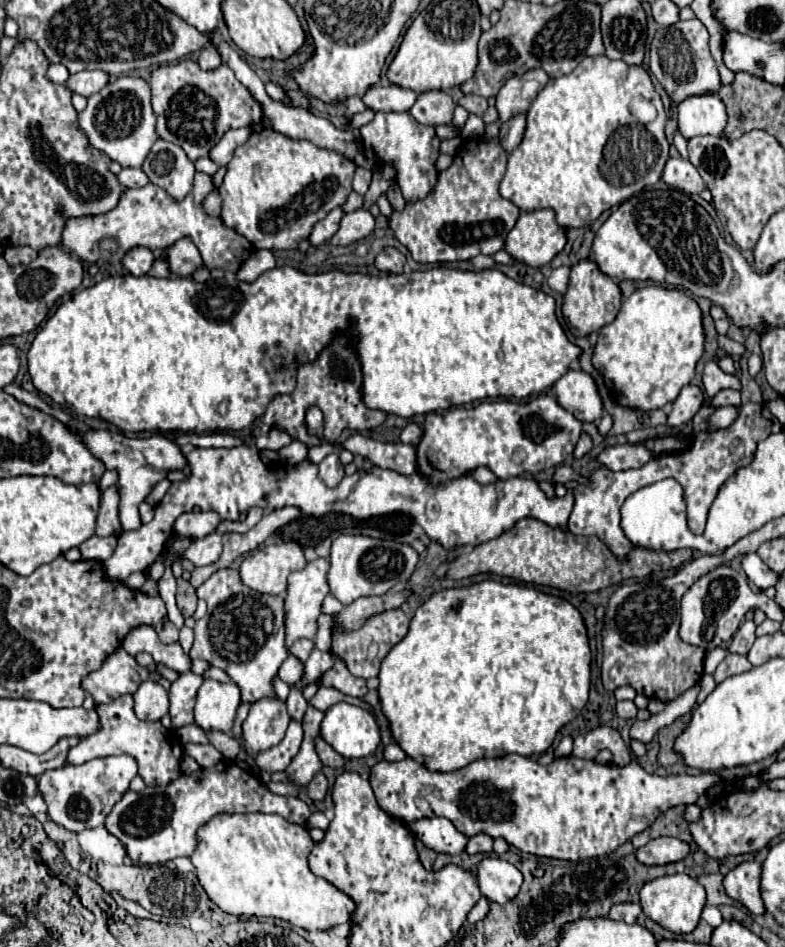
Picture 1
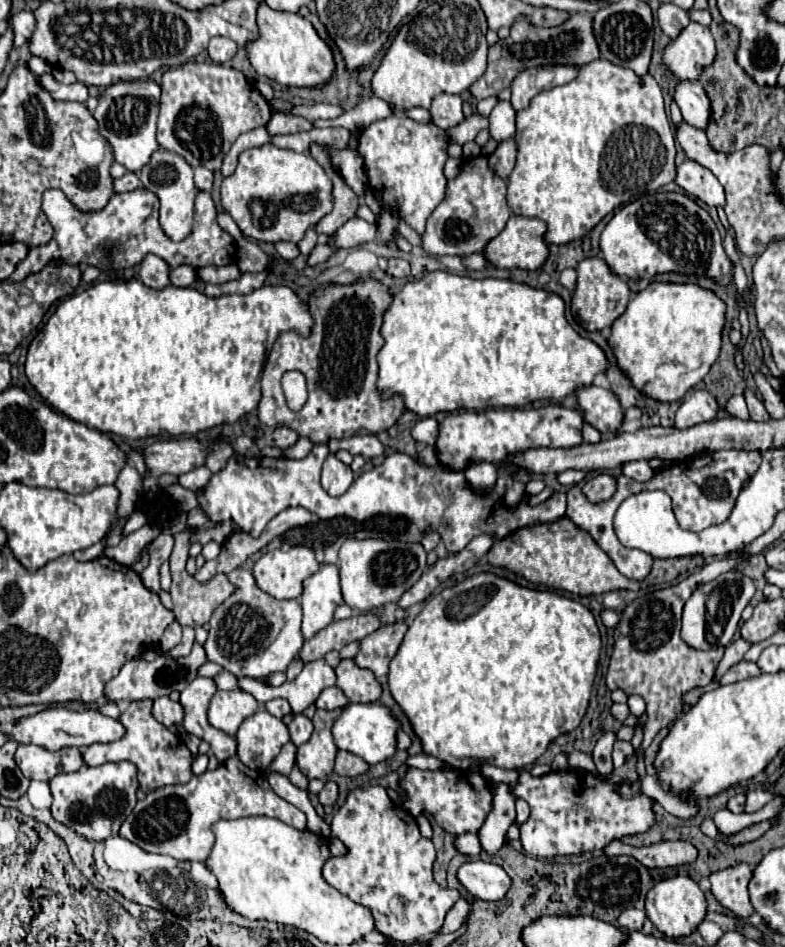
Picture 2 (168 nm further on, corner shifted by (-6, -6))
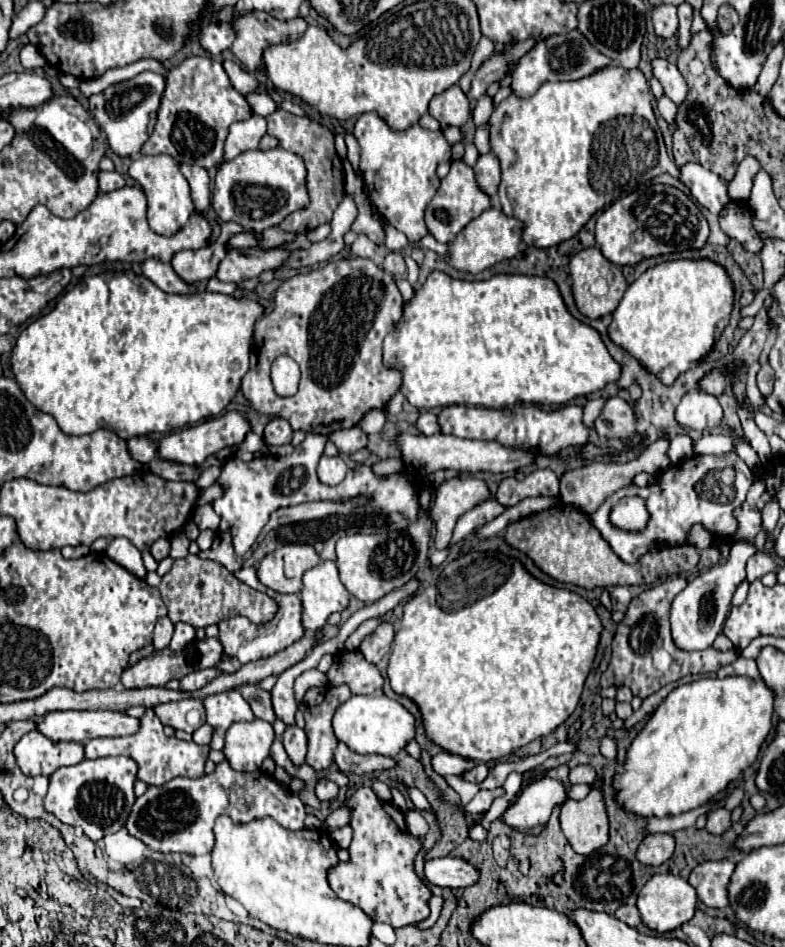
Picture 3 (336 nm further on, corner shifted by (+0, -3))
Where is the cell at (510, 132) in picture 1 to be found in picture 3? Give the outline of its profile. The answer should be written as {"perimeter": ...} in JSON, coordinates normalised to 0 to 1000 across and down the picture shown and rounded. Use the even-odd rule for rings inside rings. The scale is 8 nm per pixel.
{"perimeter":[[[628,161],[610,165],[603,180],[605,180],[608,192],[615,199],[615,203],[620,203],[623,207],[631,207],[636,192],[638,192],[638,173],[636,173],[633,165]]]}

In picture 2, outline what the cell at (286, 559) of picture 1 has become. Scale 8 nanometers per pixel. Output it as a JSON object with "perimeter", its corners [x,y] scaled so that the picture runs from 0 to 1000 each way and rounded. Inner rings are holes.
{"perimeter":[[[361,573],[358,579],[353,582],[345,582],[345,584],[338,584],[322,599],[322,607],[325,607],[325,614],[327,618],[353,630],[353,633],[378,633],[386,624],[386,614],[399,607],[409,597],[404,595],[401,590],[401,584],[399,580],[394,580],[391,577],[375,576],[368,577],[366,573]]]}

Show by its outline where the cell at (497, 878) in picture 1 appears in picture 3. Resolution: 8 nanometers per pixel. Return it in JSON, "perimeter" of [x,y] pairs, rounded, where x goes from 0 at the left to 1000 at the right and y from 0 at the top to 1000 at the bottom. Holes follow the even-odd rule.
{"perimeter":[[[552,906],[541,912],[541,927],[562,938],[597,938],[610,931],[610,919],[590,906]]]}

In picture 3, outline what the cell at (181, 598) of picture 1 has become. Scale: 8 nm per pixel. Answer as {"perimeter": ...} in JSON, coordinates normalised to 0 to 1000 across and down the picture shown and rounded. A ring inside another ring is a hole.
{"perimeter":[[[243,585],[233,591],[220,593],[218,602],[208,608],[203,617],[203,625],[215,644],[215,655],[220,659],[236,657],[243,659],[246,663],[261,663],[276,659],[279,655],[297,648],[312,648],[325,659],[338,659],[353,646],[350,634],[345,634],[340,627],[327,625],[315,617],[304,615],[282,596],[271,591],[256,591],[254,587],[243,587]]]}

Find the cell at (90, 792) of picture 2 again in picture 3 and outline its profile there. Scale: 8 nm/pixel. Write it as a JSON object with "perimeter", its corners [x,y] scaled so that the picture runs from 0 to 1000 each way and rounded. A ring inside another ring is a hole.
{"perimeter":[[[136,798],[136,800],[124,800],[124,803],[106,803],[96,809],[75,811],[65,817],[62,836],[57,841],[57,855],[73,862],[80,870],[103,872],[106,879],[116,887],[129,887],[131,883],[154,876],[162,862],[167,860],[167,853],[172,847],[172,838],[169,838],[172,815],[175,815],[175,807],[164,798]]]}

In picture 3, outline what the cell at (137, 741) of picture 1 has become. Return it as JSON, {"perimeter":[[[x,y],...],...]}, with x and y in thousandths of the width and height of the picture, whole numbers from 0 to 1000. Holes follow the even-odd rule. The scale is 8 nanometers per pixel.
{"perimeter":[[[185,748],[185,754],[177,758],[180,767],[172,775],[159,777],[159,779],[124,779],[124,781],[111,781],[106,786],[108,790],[108,800],[131,800],[131,798],[152,798],[159,796],[169,800],[177,809],[175,813],[175,824],[185,826],[187,830],[205,830],[213,824],[220,824],[225,819],[259,819],[261,803],[266,796],[266,788],[251,788],[248,784],[236,784],[225,779],[215,779],[208,773],[208,765],[197,756],[195,748]]]}

